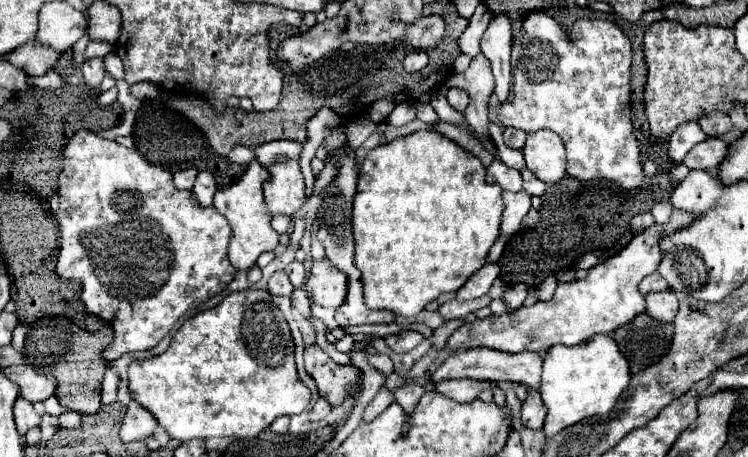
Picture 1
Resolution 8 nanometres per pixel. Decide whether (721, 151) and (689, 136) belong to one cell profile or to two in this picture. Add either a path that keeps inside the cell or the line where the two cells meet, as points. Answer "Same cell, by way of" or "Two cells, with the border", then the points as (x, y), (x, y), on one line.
Two cells, with the border (683, 162), (686, 158), (686, 155), (697, 144), (703, 143), (708, 137)

